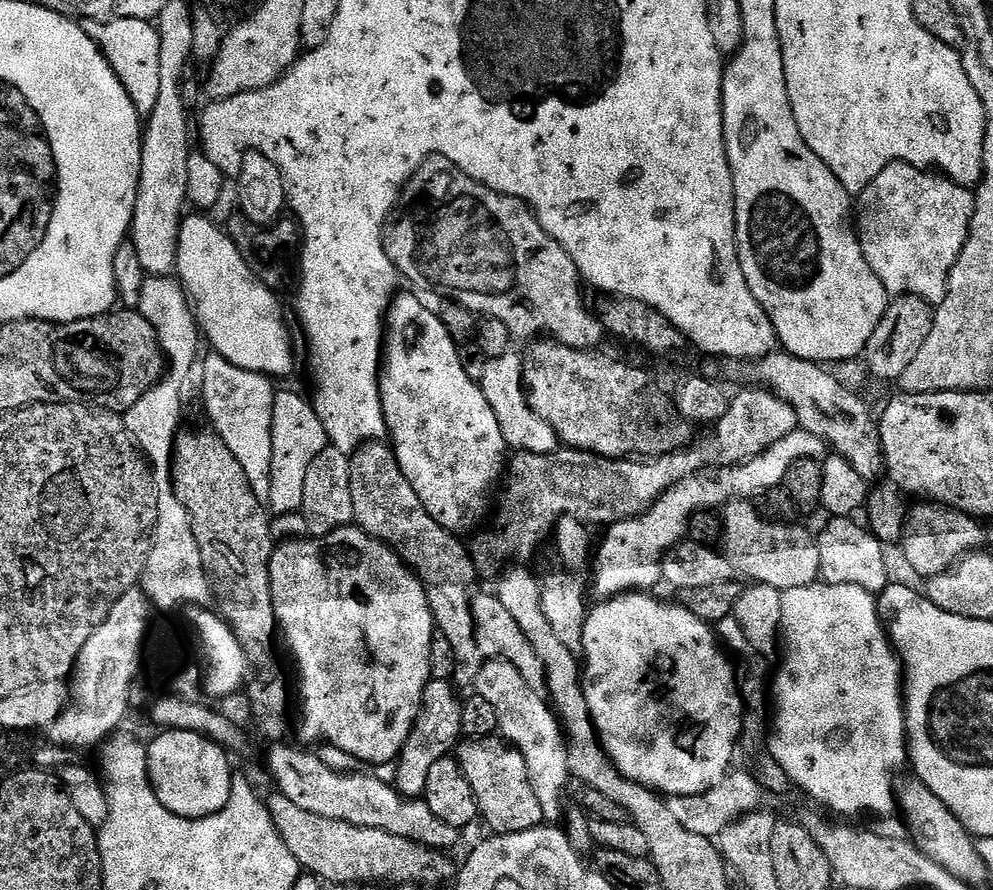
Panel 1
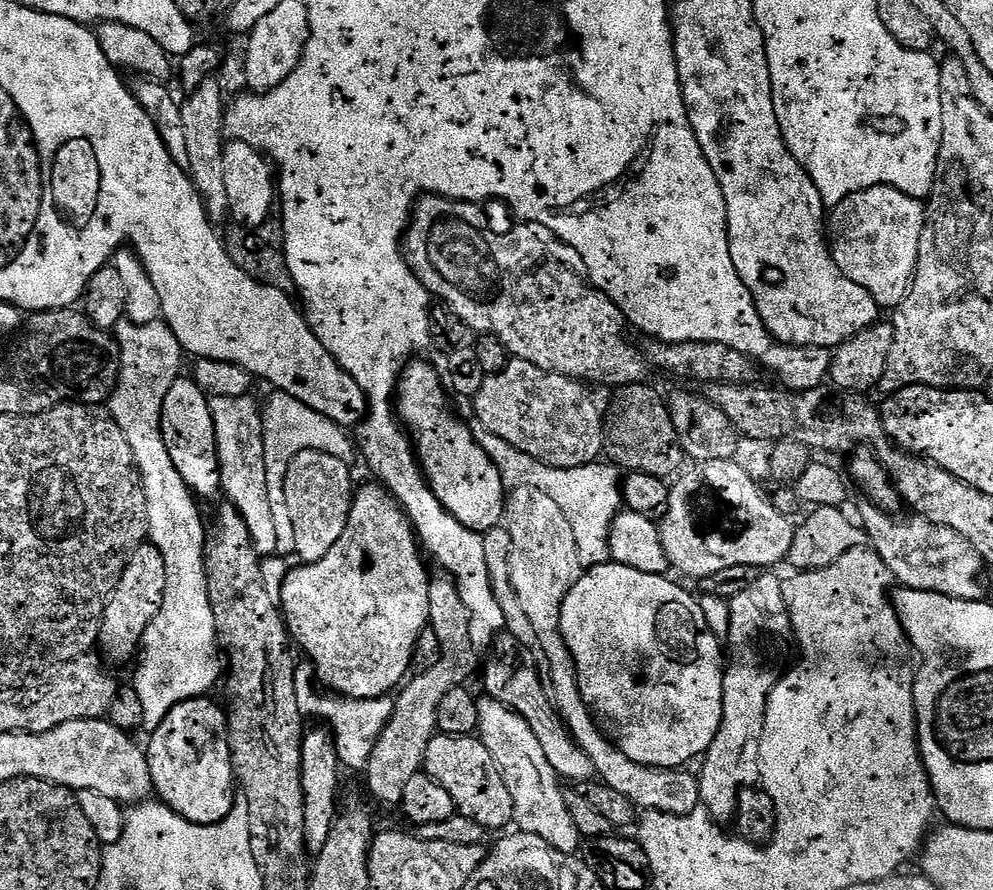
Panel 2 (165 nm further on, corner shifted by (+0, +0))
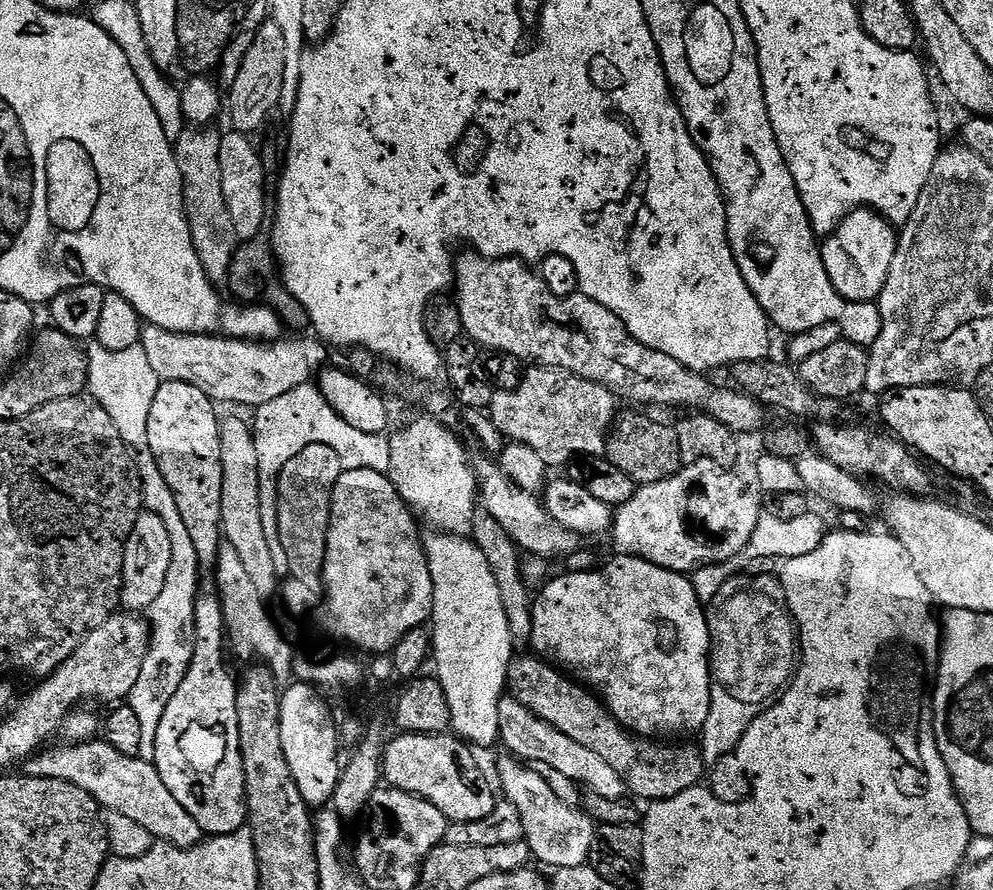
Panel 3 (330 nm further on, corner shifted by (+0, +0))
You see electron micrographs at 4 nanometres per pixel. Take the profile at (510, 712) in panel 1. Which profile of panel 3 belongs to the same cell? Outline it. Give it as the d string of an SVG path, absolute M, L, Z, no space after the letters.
M504 754L497 766L496 772L500 775L500 788L503 799L509 800L516 809L518 815L522 817L522 830L524 831L524 841L530 846L533 857L544 864L549 864L552 870L558 868L582 868L588 864L588 855L590 854L590 842L594 831L594 821L590 819L580 808L571 808L566 806L550 790L550 786L537 774L535 767L521 762L517 757L511 754Z

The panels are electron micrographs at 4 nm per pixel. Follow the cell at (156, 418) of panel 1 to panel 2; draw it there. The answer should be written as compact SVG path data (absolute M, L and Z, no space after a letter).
M128 322L123 328L124 333L118 336L122 345L120 382L112 393L110 411L118 426L122 426L122 434L126 434L140 468L140 480L148 503L148 540L166 562L166 594L140 644L140 665L136 668L134 681L145 714L143 731L151 734L158 730L174 706L211 693L208 691L220 680L222 660L218 655L214 610L208 593L204 520L196 505L197 497L176 469L164 441L164 431L160 429L166 396L170 386L181 379L180 363L186 352L167 323Z

